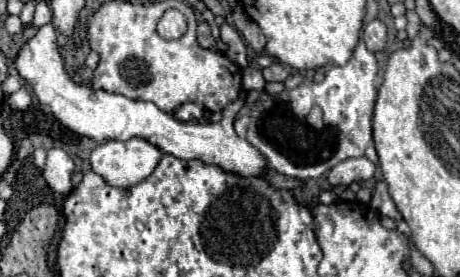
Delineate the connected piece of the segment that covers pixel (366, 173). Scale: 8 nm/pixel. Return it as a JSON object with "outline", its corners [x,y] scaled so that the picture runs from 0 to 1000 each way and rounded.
{"outline":[[[780,563],[780,570],[754,570],[746,585],[737,585],[728,606],[720,606],[711,650],[720,671],[759,671],[763,657],[789,657],[811,643],[815,621],[815,592],[798,570],[798,563]]]}

